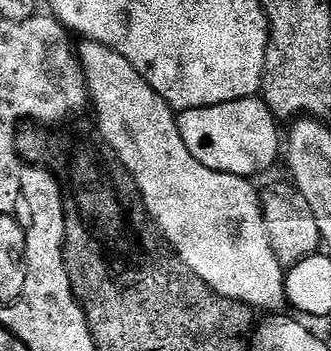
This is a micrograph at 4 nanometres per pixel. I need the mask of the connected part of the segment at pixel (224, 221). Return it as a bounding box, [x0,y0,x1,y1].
[76,39,287,311]

